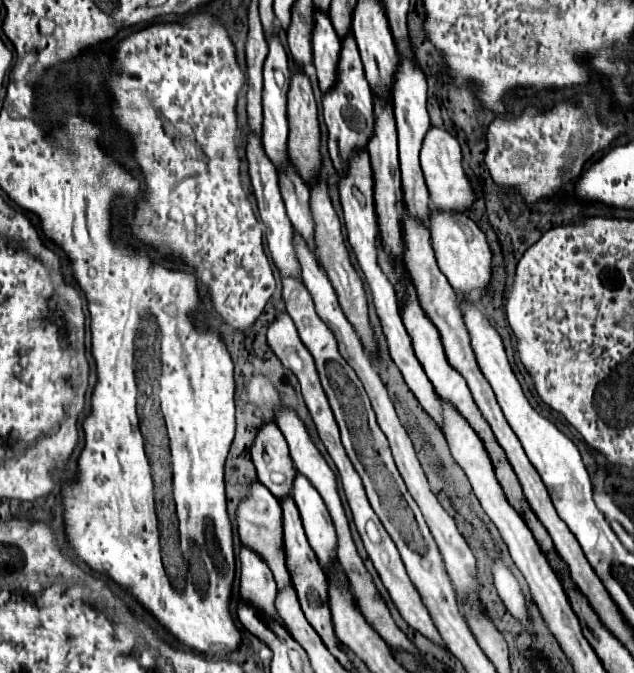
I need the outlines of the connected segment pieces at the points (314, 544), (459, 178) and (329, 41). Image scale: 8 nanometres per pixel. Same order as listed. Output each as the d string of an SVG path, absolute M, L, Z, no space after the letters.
M300 473L294 479L294 503L300 511L302 527L312 551L316 553L322 567L330 571L330 561L336 559L336 531L322 497Z
M430 127L430 131L424 137L424 143L422 143L420 163L422 163L422 171L426 177L426 185L428 185L434 209L452 211L452 213L468 213L476 199L476 193L474 193L470 179L464 173L462 149L460 149L460 143L456 141L456 137L452 137L444 129Z
M316 11L314 13L314 67L318 71L318 81L322 93L328 93L336 83L336 71L338 71L338 53L340 53L340 39L334 33L334 27L330 25L328 15Z

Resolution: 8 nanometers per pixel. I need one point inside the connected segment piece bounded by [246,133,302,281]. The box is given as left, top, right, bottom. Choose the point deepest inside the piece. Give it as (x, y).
(280, 234)

